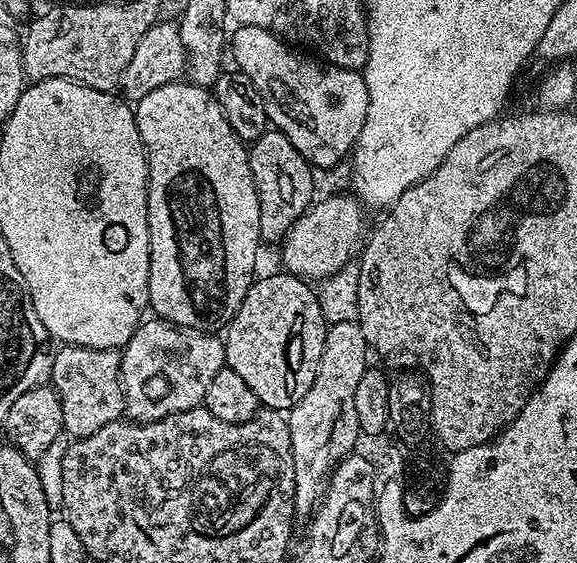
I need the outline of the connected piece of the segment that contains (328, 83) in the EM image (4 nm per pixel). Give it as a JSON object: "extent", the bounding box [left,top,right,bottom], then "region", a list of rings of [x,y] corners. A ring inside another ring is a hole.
{"extent":[228,26,370,168],"region":[[[235,26],[228,39],[228,55],[231,60],[234,58],[233,66],[242,71],[248,81],[252,81],[252,85],[256,85],[256,93],[260,93],[264,101],[264,109],[271,124],[283,131],[292,145],[296,145],[311,168],[334,167],[345,155],[347,158],[353,152],[354,142],[360,137],[360,129],[364,129],[370,104],[366,76],[361,70],[335,67],[333,63],[295,49],[286,40],[259,27]]]}

